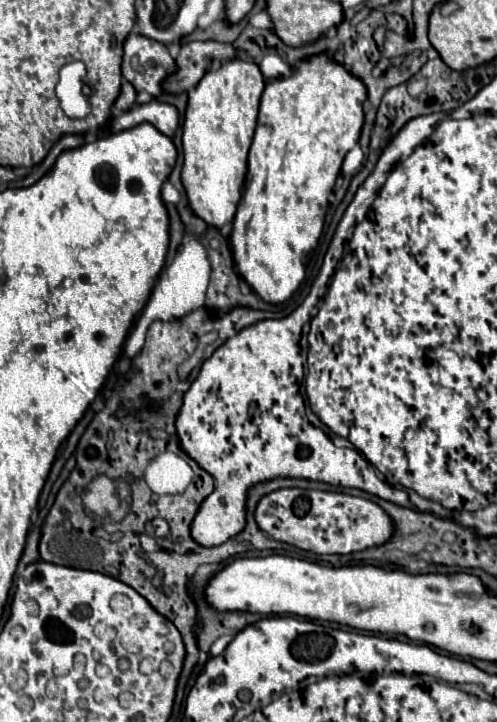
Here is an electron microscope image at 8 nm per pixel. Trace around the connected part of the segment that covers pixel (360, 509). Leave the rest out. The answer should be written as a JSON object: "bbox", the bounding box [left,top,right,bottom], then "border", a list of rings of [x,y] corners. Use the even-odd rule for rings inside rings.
{"bbox":[255,489,393,555],"border":[[[277,489],[261,497],[255,509],[255,523],[263,533],[271,535],[273,539],[319,555],[345,555],[361,551],[369,545],[381,545],[393,535],[391,519],[373,501],[317,489]]]}

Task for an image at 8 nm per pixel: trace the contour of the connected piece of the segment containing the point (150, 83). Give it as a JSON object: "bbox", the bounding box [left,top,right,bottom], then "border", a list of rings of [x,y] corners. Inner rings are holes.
{"bbox":[123,31,175,95],"border":[[[131,31],[123,43],[125,55],[123,55],[123,77],[137,89],[147,91],[149,95],[161,95],[161,81],[175,71],[175,61],[169,55],[169,49],[149,39],[141,33]],[[137,57],[143,71],[135,71],[131,65],[131,59]]]}

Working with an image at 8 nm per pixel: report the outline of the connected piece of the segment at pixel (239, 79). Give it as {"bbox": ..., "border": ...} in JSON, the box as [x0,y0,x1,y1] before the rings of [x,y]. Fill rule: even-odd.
{"bbox":[181,59,265,227],"border":[[[227,59],[217,69],[207,69],[195,91],[189,93],[185,119],[183,119],[183,169],[181,181],[187,191],[187,199],[191,209],[209,225],[223,227],[233,219],[237,203],[241,199],[243,181],[247,173],[247,151],[253,139],[259,99],[265,87],[265,77],[257,63],[251,59]]]}

